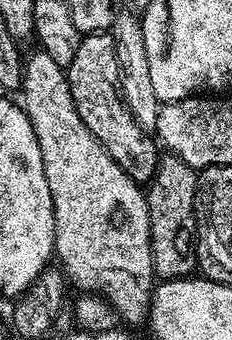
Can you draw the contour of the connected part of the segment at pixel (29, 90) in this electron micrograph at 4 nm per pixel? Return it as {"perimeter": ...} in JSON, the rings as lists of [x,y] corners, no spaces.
{"perimeter":[[[35,49],[31,56],[29,54],[26,56],[23,64],[22,95],[21,106],[33,125],[33,133],[37,137],[37,145],[41,149],[41,161],[45,165],[45,181],[49,181],[49,193],[51,194],[53,213],[55,214],[54,258],[57,260],[58,266],[74,286],[75,283],[79,286],[78,290],[80,292],[98,293],[104,299],[109,300],[124,324],[146,324],[151,313],[151,293],[156,286],[157,276],[153,269],[153,253],[151,252],[151,238],[149,237],[149,209],[147,208],[147,196],[144,188],[135,180],[130,179],[121,169],[121,165],[117,165],[117,161],[113,161],[113,157],[109,157],[109,153],[101,145],[101,141],[97,141],[97,137],[93,137],[93,133],[89,133],[85,121],[81,121],[81,113],[77,113],[77,105],[73,105],[73,93],[69,93],[69,81],[67,80],[65,68],[57,65],[57,61],[53,61],[53,57],[49,57],[49,53],[45,53],[42,49]]]}

